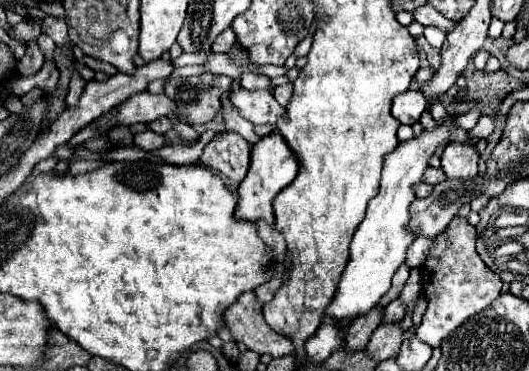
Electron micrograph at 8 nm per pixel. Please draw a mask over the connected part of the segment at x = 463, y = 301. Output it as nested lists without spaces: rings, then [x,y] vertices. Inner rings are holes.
[[[454,217],[444,235],[436,239],[426,263],[422,265],[422,285],[424,297],[428,301],[422,323],[416,329],[416,337],[430,347],[438,347],[444,337],[448,337],[456,327],[460,327],[468,317],[486,309],[498,295],[502,281],[494,271],[490,271],[476,253],[476,229],[464,219]]]

